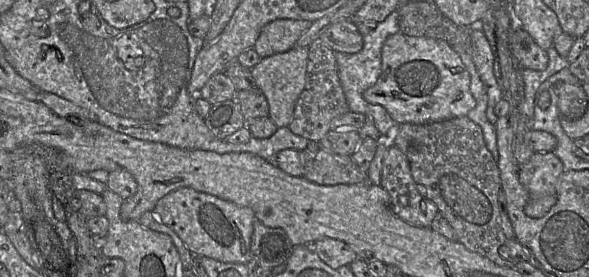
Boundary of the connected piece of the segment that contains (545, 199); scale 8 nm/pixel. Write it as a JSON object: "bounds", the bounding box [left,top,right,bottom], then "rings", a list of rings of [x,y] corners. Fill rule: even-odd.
{"bounds":[519,151,564,217],"rings":[[[554,151],[534,152],[527,163],[520,165],[519,181],[529,193],[527,216],[543,217],[556,204],[556,184],[564,170]]]}

